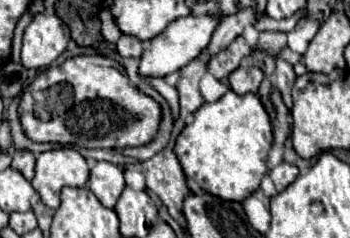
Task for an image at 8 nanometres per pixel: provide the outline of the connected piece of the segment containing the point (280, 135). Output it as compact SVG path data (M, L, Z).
M273 91L273 105L277 109L277 119L273 121L273 137L275 137L277 145L283 145L285 139L289 137L289 133L291 133L291 127L289 127L289 121L287 121L287 107L281 101L279 91Z

